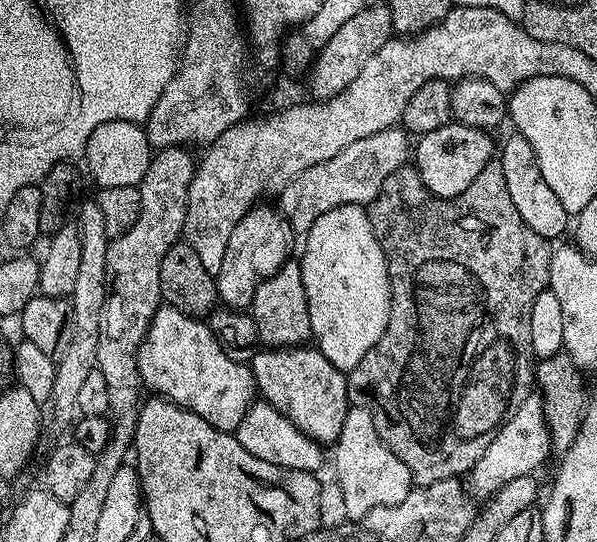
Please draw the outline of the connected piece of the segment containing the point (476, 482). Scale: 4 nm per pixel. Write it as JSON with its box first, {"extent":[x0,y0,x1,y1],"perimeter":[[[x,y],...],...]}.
{"extent":[468,393,551,497],"perimeter":[[[530,393],[523,401],[523,405],[519,405],[501,424],[483,457],[479,457],[472,471],[468,472],[468,490],[474,496],[488,497],[503,485],[507,485],[507,481],[515,481],[515,477],[533,475],[536,467],[548,457],[549,451],[551,452],[551,440],[543,400],[540,394]]]}

